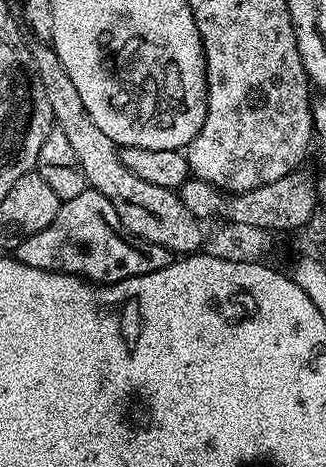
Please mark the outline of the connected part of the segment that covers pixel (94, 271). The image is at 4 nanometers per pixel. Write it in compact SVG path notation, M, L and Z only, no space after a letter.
M87 189L80 196L59 205L54 222L36 236L28 236L16 251L19 262L41 270L55 270L57 274L76 274L95 284L119 282L148 272L156 272L172 261L170 251L160 244L141 242L126 233L116 208L108 204L100 192Z

